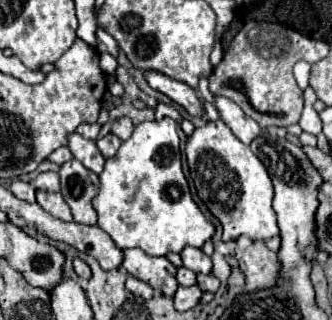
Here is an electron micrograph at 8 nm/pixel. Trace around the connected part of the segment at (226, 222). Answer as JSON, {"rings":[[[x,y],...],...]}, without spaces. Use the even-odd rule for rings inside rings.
{"rings":[[[221,119],[197,127],[187,139],[185,153],[197,195],[223,225],[223,241],[233,241],[241,235],[267,241],[279,235],[277,217],[271,207],[273,183],[269,173],[253,151],[243,145]]]}

